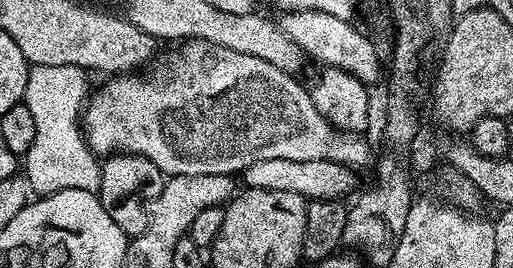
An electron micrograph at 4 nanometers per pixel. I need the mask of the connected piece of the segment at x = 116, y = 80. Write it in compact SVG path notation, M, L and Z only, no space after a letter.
M193 38L184 41L180 46L183 47L180 48L179 54L171 54L164 60L164 62L156 61L154 65L150 67L150 70L152 69L151 78L135 78L139 76L132 76L131 74L111 76L104 81L107 83L105 83L104 86L96 92L96 94L94 91L94 93L90 95L89 101L86 103L85 109L81 115L81 125L83 127L83 138L86 140L87 147L90 148L92 153L96 156L110 156L112 154L140 154L141 156L145 156L145 160L149 160L153 164L157 164L157 168L164 176L201 176L202 174L230 174L235 176L245 168L249 168L249 164L257 164L257 160L297 160L298 162L305 162L307 160L329 160L330 162L341 164L342 166L349 166L356 172L362 171L362 166L368 165L368 167L370 167L372 165L373 155L371 156L371 150L367 147L367 142L365 140L366 137L357 134L348 134L346 130L336 130L334 126L331 126L329 124L329 120L325 120L325 116L321 116L321 112L317 112L317 108L311 99L310 89L308 89L306 85L302 86L302 84L298 82L298 77L296 77L295 74L287 74L281 68L277 68L273 64L269 64L269 60L257 60L257 56L245 56L245 52L233 52L233 48L221 48L217 44L209 44L200 38Z

